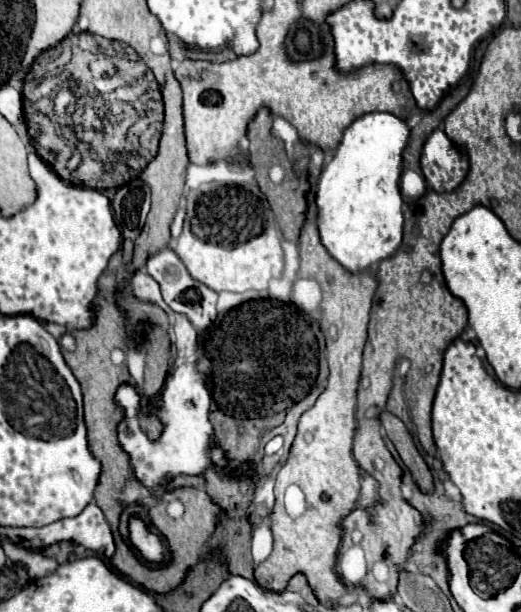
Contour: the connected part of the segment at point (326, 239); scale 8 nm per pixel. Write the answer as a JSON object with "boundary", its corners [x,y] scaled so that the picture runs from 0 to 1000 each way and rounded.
{"boundary":[[[704,185],[674,201],[631,263],[628,276],[608,296],[605,335],[608,335],[608,374],[628,413],[658,433],[670,446],[697,446],[720,430],[750,420],[774,387],[774,320],[766,309],[770,286],[770,250],[781,237],[785,211],[781,204],[750,185]]]}

